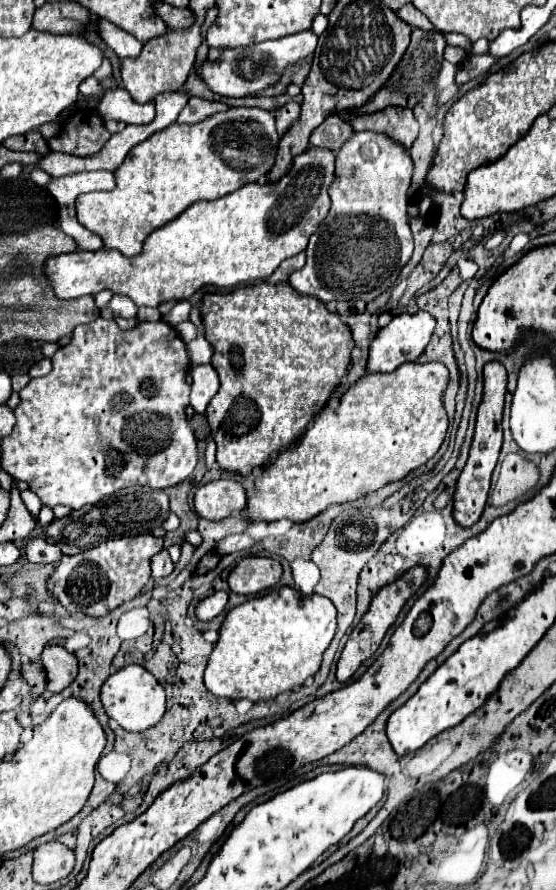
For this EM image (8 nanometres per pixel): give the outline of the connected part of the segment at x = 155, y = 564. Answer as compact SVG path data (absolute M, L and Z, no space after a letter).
M163 548L161 552L157 552L157 556L153 556L153 560L151 560L151 572L153 572L153 578L163 578L163 576L169 576L173 572L173 562L169 558L167 548Z

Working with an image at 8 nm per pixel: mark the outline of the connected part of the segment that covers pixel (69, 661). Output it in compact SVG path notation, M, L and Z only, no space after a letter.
M51 644L43 650L41 662L47 674L47 690L61 692L77 678L77 658L69 654L61 644Z

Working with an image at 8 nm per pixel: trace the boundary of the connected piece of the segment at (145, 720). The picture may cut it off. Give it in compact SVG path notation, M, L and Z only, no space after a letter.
M127 664L105 680L101 688L101 704L107 716L117 720L121 728L129 732L145 732L165 714L165 690L147 668L139 664Z

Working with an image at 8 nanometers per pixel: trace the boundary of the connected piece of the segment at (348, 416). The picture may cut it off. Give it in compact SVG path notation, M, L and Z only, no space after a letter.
M405 362L401 368L389 374L367 374L359 378L343 396L337 408L325 406L311 428L307 428L301 440L261 468L261 476L255 476L255 488L247 490L247 506L243 516L249 522L275 522L289 518L291 522L305 522L333 504L345 504L373 490L403 480L411 470L425 464L437 454L447 432L447 414L441 404L449 372L441 362Z

